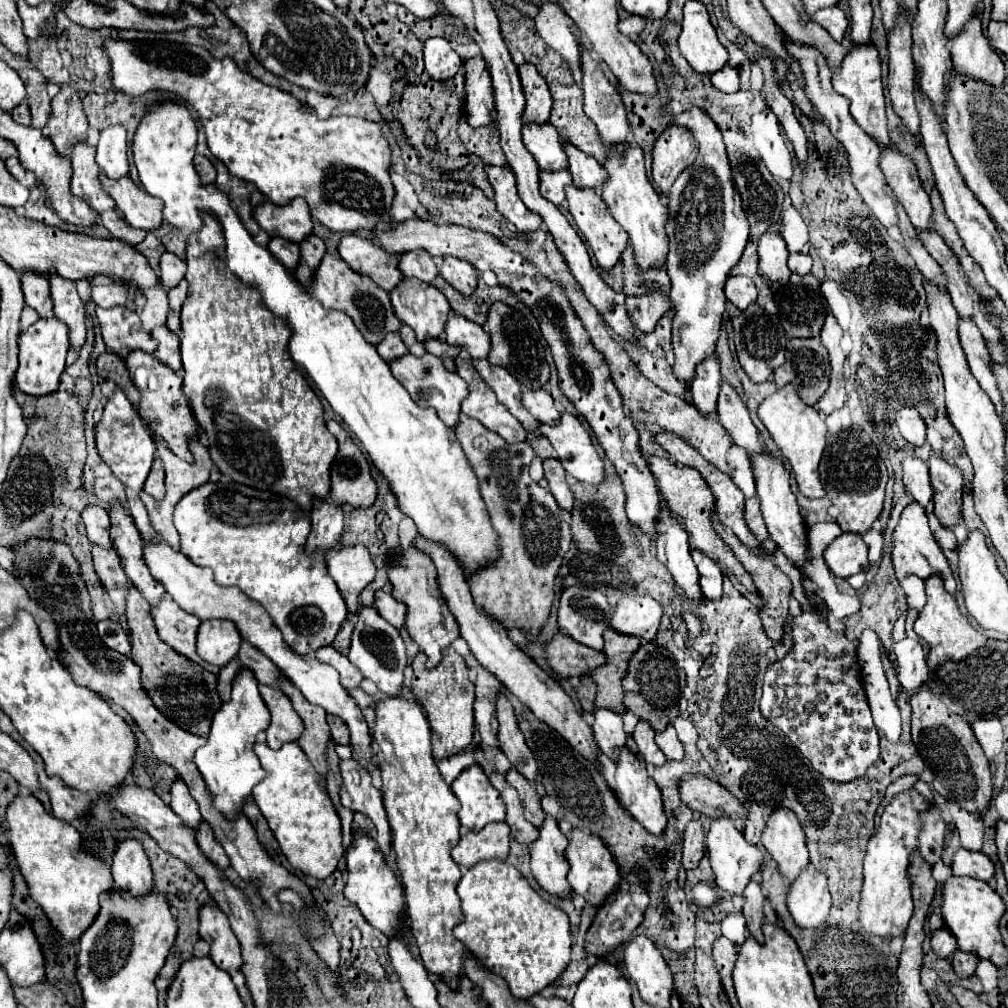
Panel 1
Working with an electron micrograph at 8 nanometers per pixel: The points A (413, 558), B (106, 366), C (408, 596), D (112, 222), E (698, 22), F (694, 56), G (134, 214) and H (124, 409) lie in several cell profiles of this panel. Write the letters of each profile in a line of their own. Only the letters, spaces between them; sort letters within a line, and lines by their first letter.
A C
B
D
E F
G
H

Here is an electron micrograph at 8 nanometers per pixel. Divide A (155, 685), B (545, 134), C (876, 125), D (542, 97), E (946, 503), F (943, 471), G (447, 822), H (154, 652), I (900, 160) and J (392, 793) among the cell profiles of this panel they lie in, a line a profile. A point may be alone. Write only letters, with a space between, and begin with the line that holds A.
A H
B
C
D
E F
G J
I

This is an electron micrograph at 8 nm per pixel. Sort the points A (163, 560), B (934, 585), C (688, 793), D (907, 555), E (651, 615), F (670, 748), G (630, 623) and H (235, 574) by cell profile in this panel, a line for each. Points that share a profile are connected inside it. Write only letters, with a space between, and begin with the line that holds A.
A
B
C
D
E G
F
H

